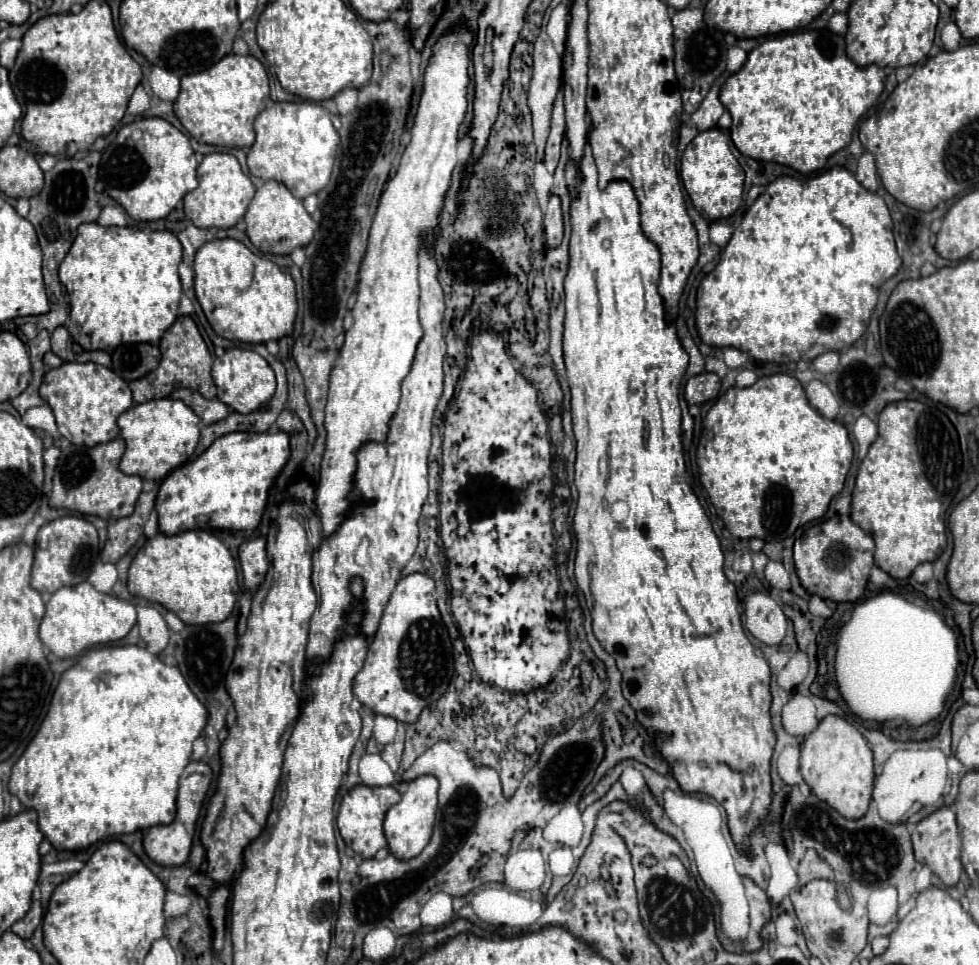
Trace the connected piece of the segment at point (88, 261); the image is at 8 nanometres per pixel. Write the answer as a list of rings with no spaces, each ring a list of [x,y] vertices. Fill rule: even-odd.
[[[83,223],[77,237],[58,267],[58,276],[67,287],[69,317],[65,323],[70,336],[83,349],[101,349],[111,353],[125,343],[159,343],[163,333],[177,319],[181,281],[177,267],[181,263],[181,243],[169,231],[145,231],[132,227],[107,229],[97,223]]]

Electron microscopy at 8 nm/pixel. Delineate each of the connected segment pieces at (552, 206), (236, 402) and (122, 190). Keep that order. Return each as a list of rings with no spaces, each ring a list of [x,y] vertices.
[[[559,195],[549,197],[549,205],[547,205],[543,225],[545,225],[545,243],[547,243],[547,247],[559,247],[561,239],[563,239],[563,213],[561,213]]]
[[[229,349],[213,363],[213,381],[217,385],[217,399],[221,399],[231,411],[237,413],[251,413],[259,409],[265,401],[269,401],[275,393],[275,373],[269,363],[249,349]]]
[[[143,117],[121,127],[115,141],[107,145],[99,165],[99,179],[103,181],[107,195],[113,197],[131,219],[157,221],[165,219],[183,199],[183,195],[197,187],[197,159],[191,149],[190,140],[179,129],[175,129],[161,117]]]

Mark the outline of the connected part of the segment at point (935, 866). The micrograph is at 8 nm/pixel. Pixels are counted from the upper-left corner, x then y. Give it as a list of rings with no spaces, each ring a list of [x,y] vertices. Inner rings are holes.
[[[941,807],[923,821],[915,825],[913,831],[913,851],[915,859],[921,865],[927,865],[947,887],[953,887],[959,883],[963,865],[961,865],[961,837],[955,823],[955,811],[951,807]]]

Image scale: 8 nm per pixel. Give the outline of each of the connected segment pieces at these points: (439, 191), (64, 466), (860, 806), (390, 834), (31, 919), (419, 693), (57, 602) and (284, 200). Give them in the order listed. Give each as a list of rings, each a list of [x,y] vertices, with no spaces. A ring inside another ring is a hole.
[[[459,27],[457,31],[445,33],[433,47],[411,141],[395,177],[387,181],[371,225],[367,253],[359,271],[359,295],[351,311],[355,323],[345,333],[339,361],[329,379],[329,401],[325,407],[327,445],[317,489],[317,511],[325,535],[331,535],[351,509],[347,495],[353,489],[355,451],[365,441],[385,441],[387,423],[397,411],[401,381],[409,373],[417,343],[423,337],[417,317],[417,251],[433,239],[443,195],[449,187],[451,171],[457,165],[455,149],[459,125],[467,111],[465,93],[469,85],[467,63],[471,43],[473,35]],[[421,235],[427,235],[427,239],[423,241]]]
[[[121,437],[95,445],[95,447],[77,447],[69,445],[61,451],[55,475],[53,475],[53,493],[49,505],[57,509],[73,509],[83,515],[97,515],[101,519],[125,517],[131,515],[141,493],[141,477],[125,475],[119,469],[119,459],[125,451],[125,441]]]
[[[827,715],[801,743],[801,775],[811,791],[847,819],[859,819],[871,803],[875,758],[858,727],[837,715]]]
[[[423,775],[411,781],[401,801],[393,805],[385,815],[383,829],[385,829],[391,855],[395,855],[397,859],[413,859],[423,851],[423,847],[431,839],[435,809],[437,809],[437,779],[433,775]]]
[[[33,901],[29,913],[27,913],[21,921],[17,921],[17,923],[11,927],[11,931],[13,931],[15,935],[19,935],[21,939],[29,939],[29,937],[33,935],[35,927],[41,923],[41,919],[43,919],[41,903],[39,903],[39,901]]]
[[[411,573],[397,581],[375,639],[369,645],[365,665],[353,683],[355,697],[373,713],[413,723],[423,707],[435,703],[445,693],[453,677],[451,639],[439,615],[433,591],[435,581],[425,573]]]
[[[83,581],[75,587],[61,587],[51,595],[45,609],[45,617],[39,627],[39,637],[51,653],[55,653],[61,659],[67,659],[79,655],[83,649],[91,645],[123,639],[135,623],[137,609],[133,603],[117,599],[113,595],[99,593],[87,581]]]
[[[249,171],[249,177],[255,185],[256,193],[255,197],[251,199],[249,209],[247,209],[247,213],[245,213],[243,219],[245,219],[245,223],[247,223],[247,237],[251,239],[251,243],[253,243],[261,253],[273,253],[273,255],[289,255],[293,249],[305,247],[305,245],[313,239],[313,233],[315,233],[315,229],[317,229],[317,223],[315,223],[315,221],[311,219],[311,215],[305,211],[303,201],[297,199],[297,197],[293,197],[291,191],[289,191],[283,183],[277,183],[277,181],[273,181],[273,179],[263,181],[263,179],[255,177],[255,175],[251,175],[251,171]]]

